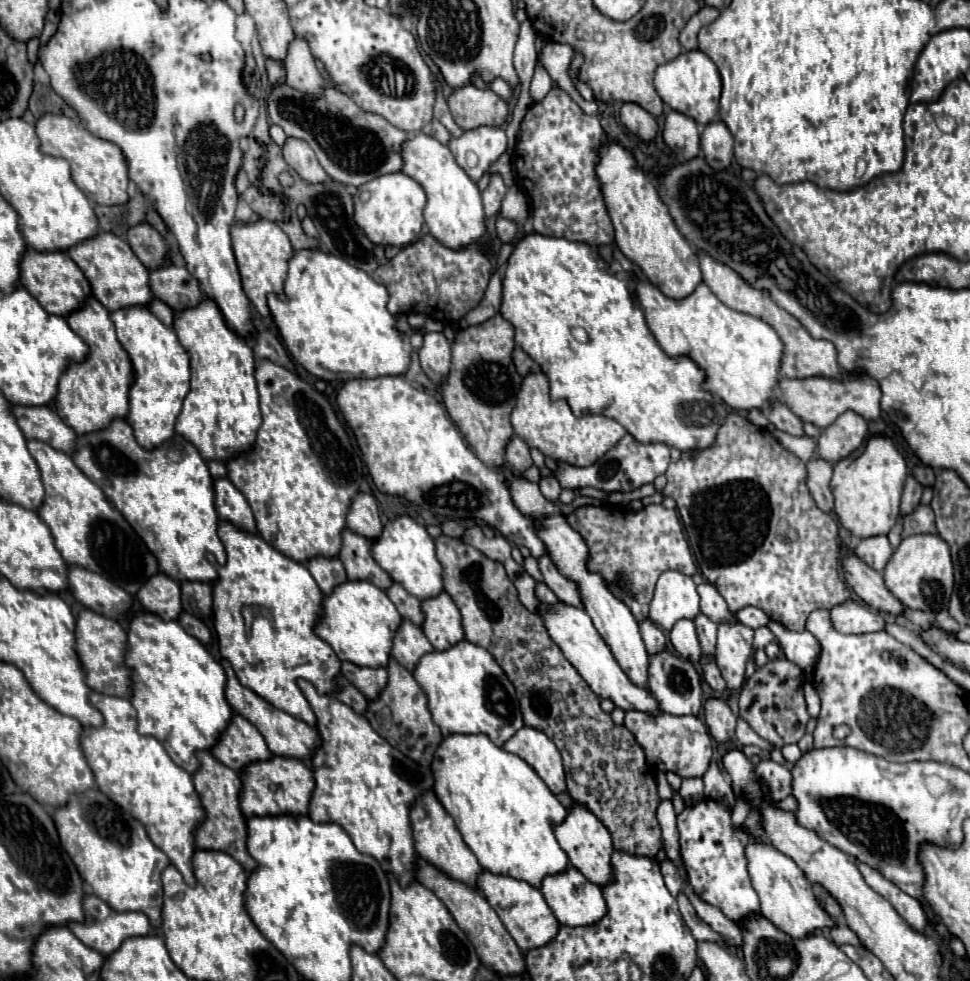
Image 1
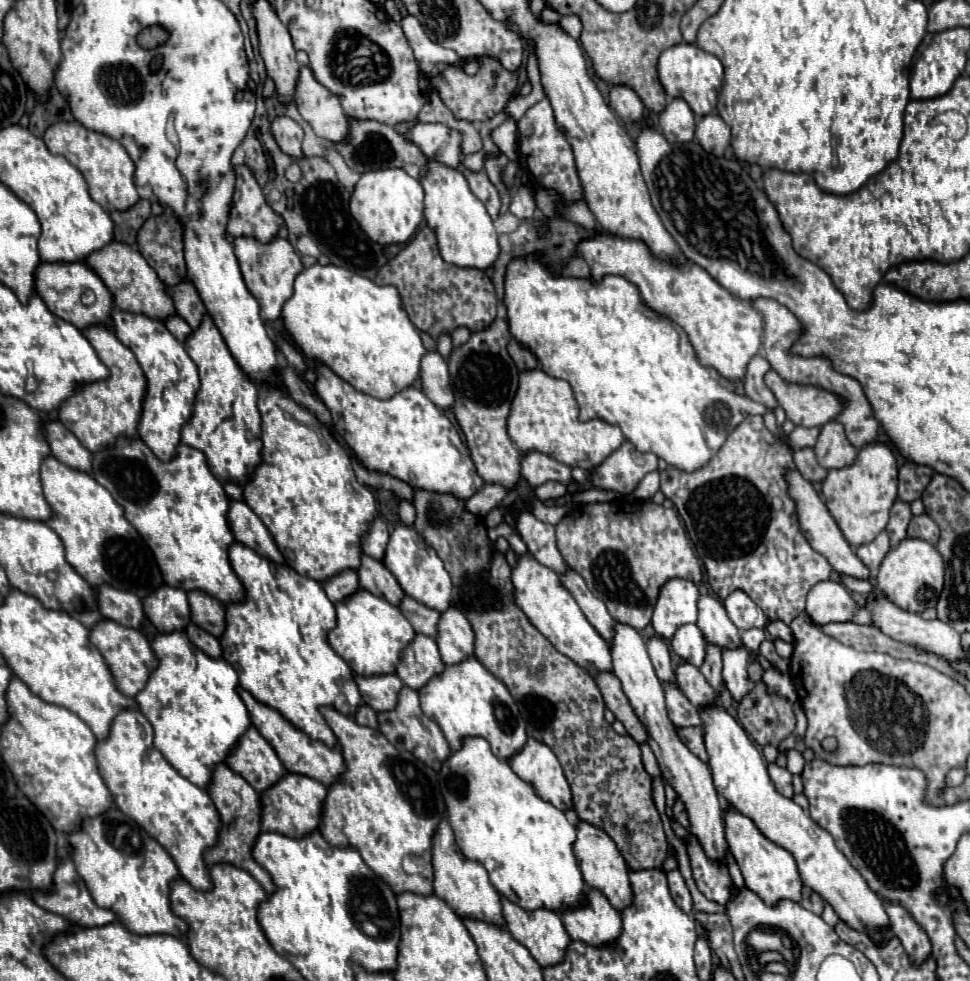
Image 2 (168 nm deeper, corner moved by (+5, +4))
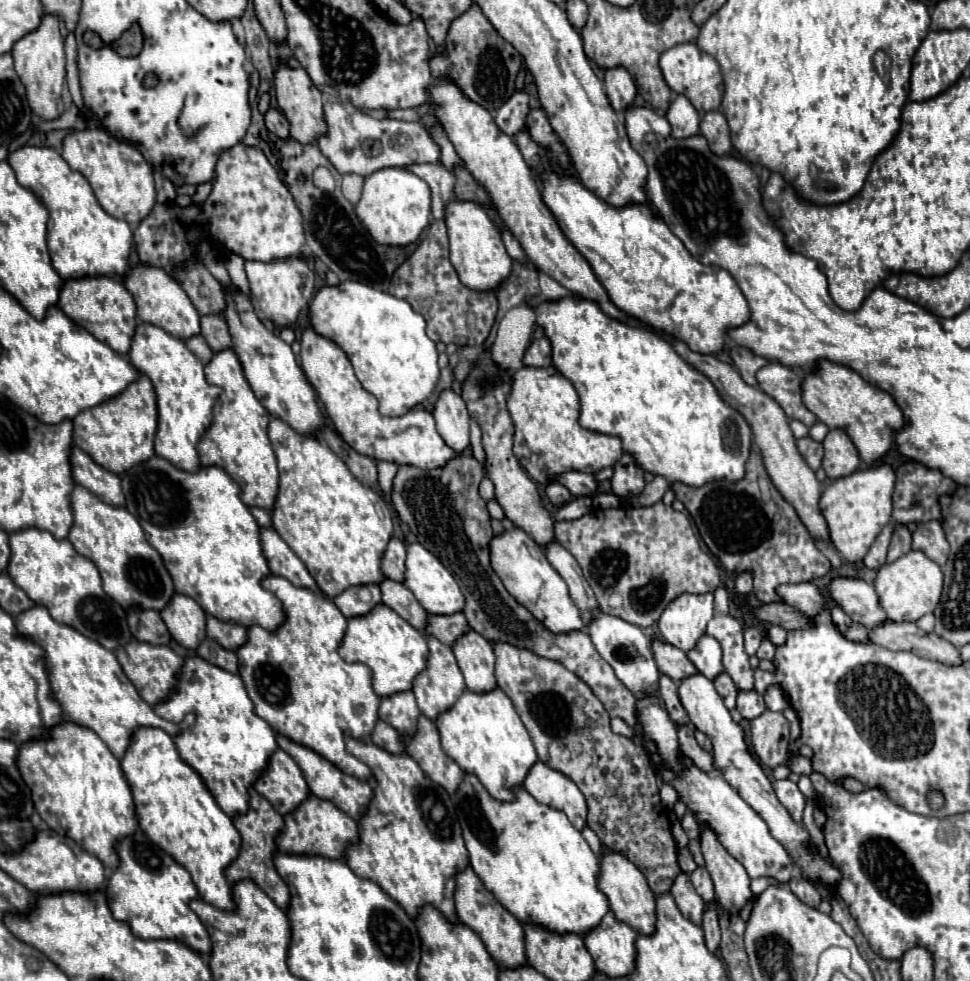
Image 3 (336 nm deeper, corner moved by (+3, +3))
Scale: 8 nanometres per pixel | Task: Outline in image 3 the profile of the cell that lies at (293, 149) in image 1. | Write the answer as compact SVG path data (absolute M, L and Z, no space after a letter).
M273 107L267 111L265 115L265 125L271 133L275 133L277 137L291 137L289 133L289 121L281 111L275 111Z

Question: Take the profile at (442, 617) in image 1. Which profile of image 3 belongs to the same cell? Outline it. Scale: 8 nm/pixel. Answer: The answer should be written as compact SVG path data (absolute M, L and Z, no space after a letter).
M469 629L455 641L453 653L457 657L457 665L465 677L465 685L469 691L481 693L497 687L493 673L495 655L491 643L485 637Z

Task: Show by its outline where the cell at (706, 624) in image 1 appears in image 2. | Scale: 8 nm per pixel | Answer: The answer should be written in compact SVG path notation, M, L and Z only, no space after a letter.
M707 644L707 658L705 658L705 664L701 666L701 672L719 696L719 692L723 688L723 676L721 676L723 662L721 662L721 650L717 646Z

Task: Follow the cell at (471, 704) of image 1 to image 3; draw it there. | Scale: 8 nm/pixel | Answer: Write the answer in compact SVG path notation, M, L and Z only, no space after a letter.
M465 689L459 701L435 719L443 751L463 769L479 777L491 797L511 801L511 789L521 785L531 765L537 761L531 737L517 715L511 699L499 689L475 693Z

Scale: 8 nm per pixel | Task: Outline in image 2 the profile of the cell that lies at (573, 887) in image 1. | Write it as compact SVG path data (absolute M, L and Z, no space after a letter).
M589 890L589 904L585 908L571 908L561 914L565 930L573 940L591 946L613 944L621 934L621 916L599 890Z

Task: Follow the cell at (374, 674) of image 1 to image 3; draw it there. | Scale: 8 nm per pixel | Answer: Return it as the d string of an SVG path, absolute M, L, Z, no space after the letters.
M399 691L389 697L381 697L379 717L403 735L411 735L415 731L419 713L421 711L417 707L413 691Z

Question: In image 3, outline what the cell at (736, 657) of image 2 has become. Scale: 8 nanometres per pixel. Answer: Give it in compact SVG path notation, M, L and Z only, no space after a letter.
M751 689L751 691L739 691L737 693L737 709L745 719L755 719L765 711L763 697Z

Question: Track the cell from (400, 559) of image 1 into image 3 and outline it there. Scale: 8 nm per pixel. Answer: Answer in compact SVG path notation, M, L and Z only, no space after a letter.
M409 543L407 545L407 565L405 565L405 579L403 585L407 585L407 589L415 595L415 599L421 603L421 607L427 613L435 613L435 615L451 615L463 609L463 595L459 591L457 581L453 579L453 575L443 567L443 563L431 553L427 551L423 545L419 543Z

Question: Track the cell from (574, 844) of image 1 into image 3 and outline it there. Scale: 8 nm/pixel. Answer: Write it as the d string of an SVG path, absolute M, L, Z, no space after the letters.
M603 849L599 855L599 889L603 889L603 895L609 901L611 911L615 917L639 933L653 933L655 929L655 895L649 889L643 873L627 861L621 853L611 853L609 849Z

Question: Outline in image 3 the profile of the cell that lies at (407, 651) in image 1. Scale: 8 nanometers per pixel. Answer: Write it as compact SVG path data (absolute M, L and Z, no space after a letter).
M427 637L427 645L429 645L427 669L423 669L423 673L419 673L419 677L415 677L413 693L415 693L415 699L417 699L421 713L429 719L435 719L441 711L447 711L461 697L461 693L465 689L465 681L463 681L463 675L457 667L455 655L453 655L449 645L443 645L435 637Z

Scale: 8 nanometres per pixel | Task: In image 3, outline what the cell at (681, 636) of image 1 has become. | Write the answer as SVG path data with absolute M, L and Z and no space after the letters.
M703 635L699 639L699 645L695 645L695 649L687 651L687 657L699 669L699 673L703 673L707 679L715 679L719 673L723 673L721 647L709 635Z

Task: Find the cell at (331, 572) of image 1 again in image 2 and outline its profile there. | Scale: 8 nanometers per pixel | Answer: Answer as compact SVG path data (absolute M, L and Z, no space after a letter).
M345 570L345 572L337 574L335 578L327 580L323 584L323 588L325 588L325 594L329 596L329 600L333 604L337 604L337 602L343 602L345 598L349 598L351 594L355 594L359 590L359 576L353 570Z

